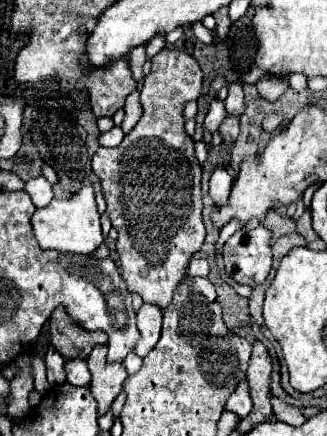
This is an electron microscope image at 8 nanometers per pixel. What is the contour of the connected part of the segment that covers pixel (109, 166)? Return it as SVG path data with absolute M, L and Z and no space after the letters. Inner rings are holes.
M161 49L151 59L151 71L145 77L141 91L143 117L135 129L125 135L119 147L107 149L99 147L93 155L93 171L101 179L101 189L107 201L107 211L111 215L113 227L119 231L117 253L121 257L121 275L129 291L137 291L145 303L159 305L165 309L177 285L187 277L187 267L191 257L201 249L205 239L203 225L203 195L201 195L201 165L193 151L193 139L185 133L185 103L193 101L201 93L203 71L199 63L177 49Z

